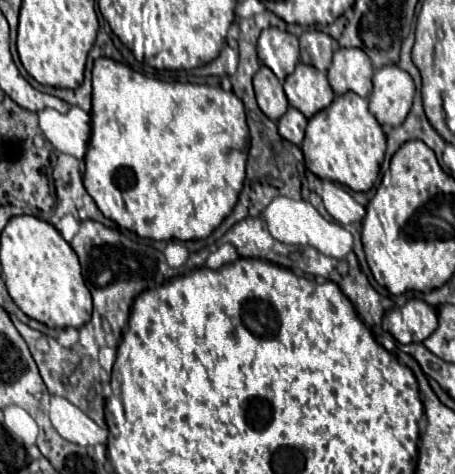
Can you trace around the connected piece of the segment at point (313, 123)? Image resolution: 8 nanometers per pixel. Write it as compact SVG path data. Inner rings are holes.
M346 92L342 96L336 96L328 108L316 112L308 120L306 138L302 142L304 162L306 162L306 168L310 172L314 172L318 178L326 178L326 180L350 186L354 192L368 192L374 186L380 175L380 164L384 160L384 150L386 150L386 138L384 138L384 132L382 132L378 120L368 110L368 100L360 98L354 92Z

